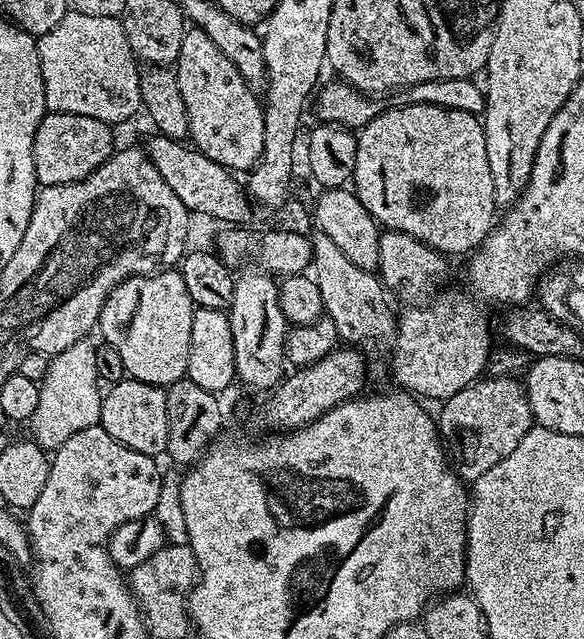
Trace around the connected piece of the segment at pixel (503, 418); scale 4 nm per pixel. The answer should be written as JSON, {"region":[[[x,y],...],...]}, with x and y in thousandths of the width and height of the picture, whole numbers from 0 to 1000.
{"region":[[[877,588],[820,592],[795,610],[774,617],[774,623],[762,626],[755,638],[757,646],[748,646],[747,651],[750,674],[776,731],[798,754],[818,751],[822,742],[842,736],[842,729],[849,729],[856,717],[870,717],[870,710],[877,710],[877,704],[890,698],[890,685],[897,685],[897,679],[904,679],[904,673],[916,662],[899,606]]]}

